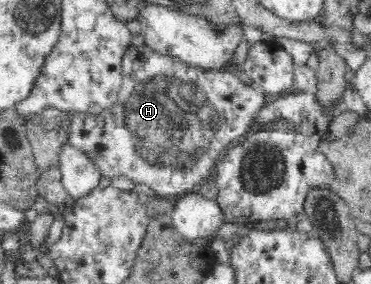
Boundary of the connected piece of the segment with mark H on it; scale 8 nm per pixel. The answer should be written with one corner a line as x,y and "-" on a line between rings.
147,42
143,45
129,45
122,59
122,85
118,95
118,103
101,113
80,113
80,111
70,112
72,121
71,132
68,134
68,143
73,149
79,149
97,166
101,176
114,178
116,175
125,175
129,181
137,181
141,187
152,190
151,195
168,195
169,193
189,194
191,191
199,191
205,185
209,173
213,173
214,167
223,155
228,154
228,150
234,146
245,133
247,133
255,113
265,106
266,93
257,91
253,86
243,83
227,68
204,69
200,66
188,65
180,58
171,54
163,54
154,51

